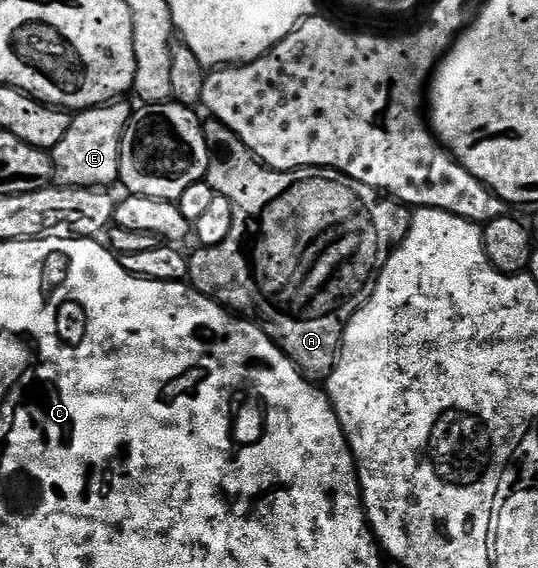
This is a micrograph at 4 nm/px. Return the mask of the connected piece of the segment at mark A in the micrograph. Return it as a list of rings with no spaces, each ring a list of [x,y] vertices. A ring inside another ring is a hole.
[[[209,116],[203,122],[204,138],[208,144],[208,186],[215,191],[216,196],[230,199],[230,207],[234,207],[234,224],[230,227],[230,235],[222,239],[222,243],[197,248],[196,254],[188,257],[188,281],[193,289],[202,295],[211,297],[220,305],[227,307],[231,312],[249,320],[259,327],[273,343],[296,364],[297,369],[313,383],[323,382],[331,375],[336,365],[336,359],[340,351],[340,344],[344,338],[344,328],[348,326],[348,320],[364,306],[368,300],[368,294],[376,285],[384,264],[388,261],[388,254],[400,244],[400,240],[408,233],[412,222],[412,213],[409,206],[400,204],[395,197],[387,196],[378,189],[371,189],[366,183],[358,183],[358,179],[350,179],[345,173],[336,169],[271,169],[263,165],[222,123],[218,118]]]

